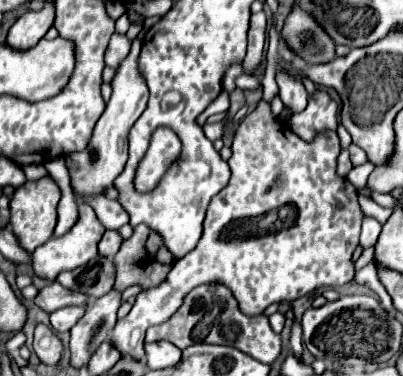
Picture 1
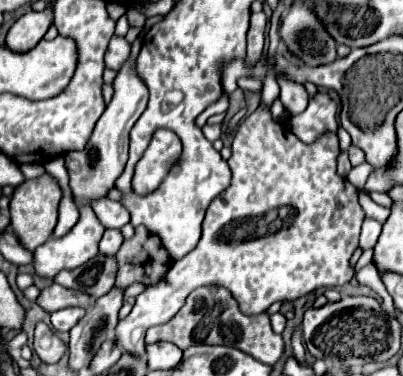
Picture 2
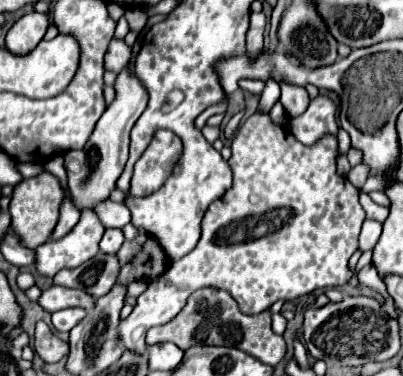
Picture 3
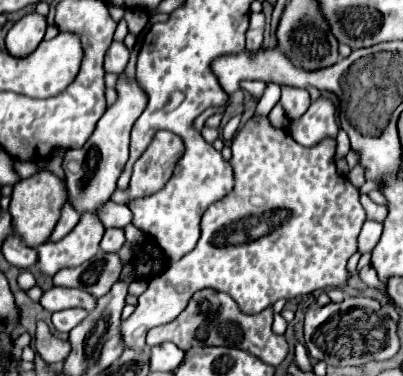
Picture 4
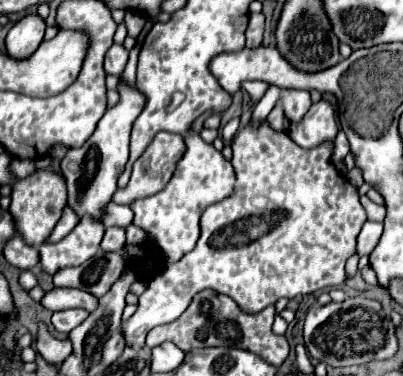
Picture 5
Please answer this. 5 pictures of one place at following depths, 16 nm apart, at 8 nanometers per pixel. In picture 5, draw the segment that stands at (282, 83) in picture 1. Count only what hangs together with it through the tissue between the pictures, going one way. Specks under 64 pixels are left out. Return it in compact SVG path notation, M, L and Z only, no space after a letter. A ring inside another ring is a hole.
M282 88L282 98L280 104L284 108L284 114L290 122L298 122L310 108L310 94L306 90L290 90Z

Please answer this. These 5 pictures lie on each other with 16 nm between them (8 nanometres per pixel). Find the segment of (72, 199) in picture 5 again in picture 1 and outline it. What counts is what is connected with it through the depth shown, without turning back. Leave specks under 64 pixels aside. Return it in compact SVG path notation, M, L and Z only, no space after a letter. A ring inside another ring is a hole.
M140 42L132 44L130 54L120 62L116 68L116 74L112 78L112 96L106 104L104 114L100 116L94 136L84 152L66 156L66 166L70 170L72 188L80 194L102 194L104 188L112 186L112 180L118 176L120 170L124 170L126 158L128 158L128 132L132 124L138 120L138 116L144 112L148 102L148 86L146 80L138 68L138 56L140 56Z

